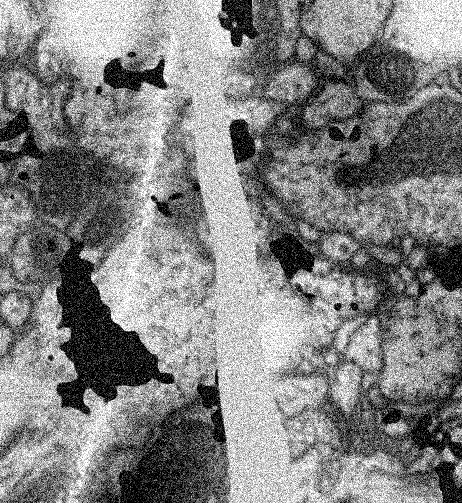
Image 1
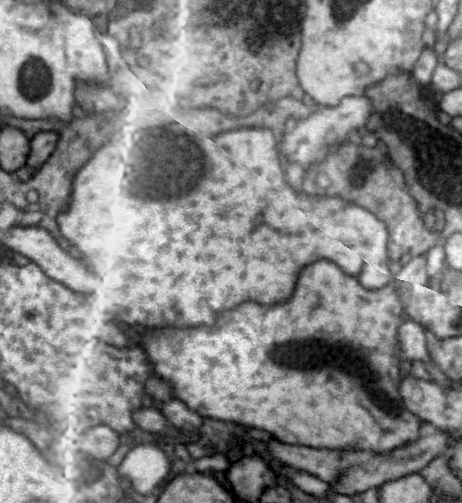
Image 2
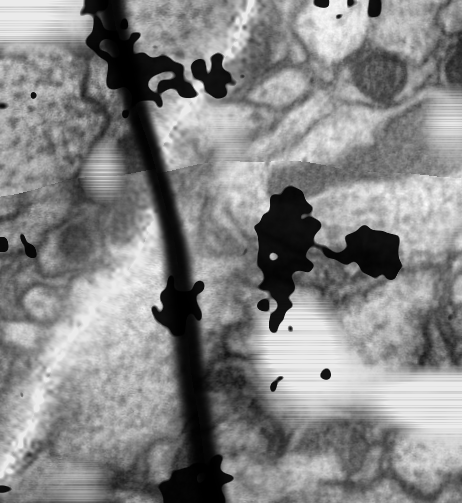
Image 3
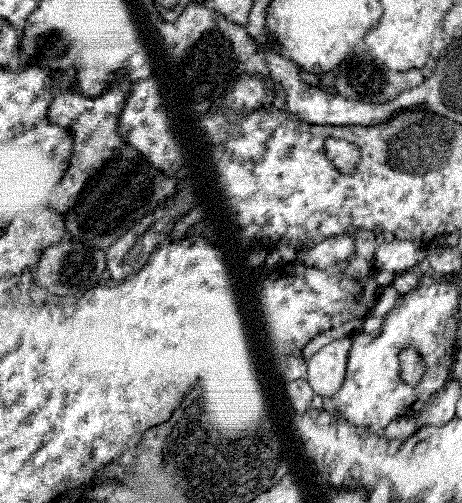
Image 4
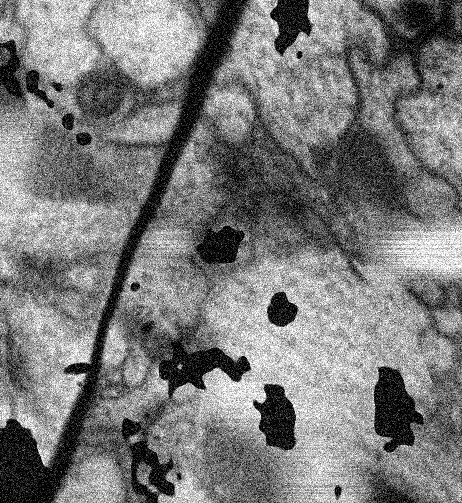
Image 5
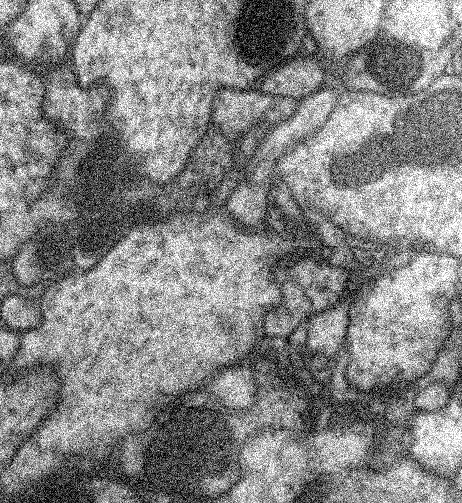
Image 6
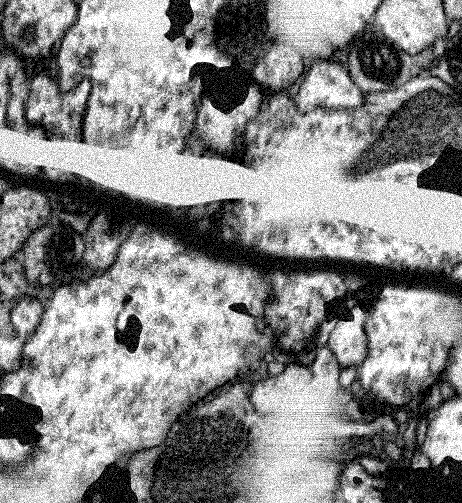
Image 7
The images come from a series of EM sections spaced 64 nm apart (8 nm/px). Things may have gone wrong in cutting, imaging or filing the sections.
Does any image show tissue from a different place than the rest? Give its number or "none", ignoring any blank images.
2

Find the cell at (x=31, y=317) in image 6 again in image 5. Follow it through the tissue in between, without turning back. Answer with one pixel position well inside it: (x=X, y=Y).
(x=427, y=289)

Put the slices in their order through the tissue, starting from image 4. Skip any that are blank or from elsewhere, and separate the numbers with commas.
4, 5, 7, 1, 3, 6

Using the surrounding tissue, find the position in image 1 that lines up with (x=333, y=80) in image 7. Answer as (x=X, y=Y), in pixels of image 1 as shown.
(x=346, y=94)

